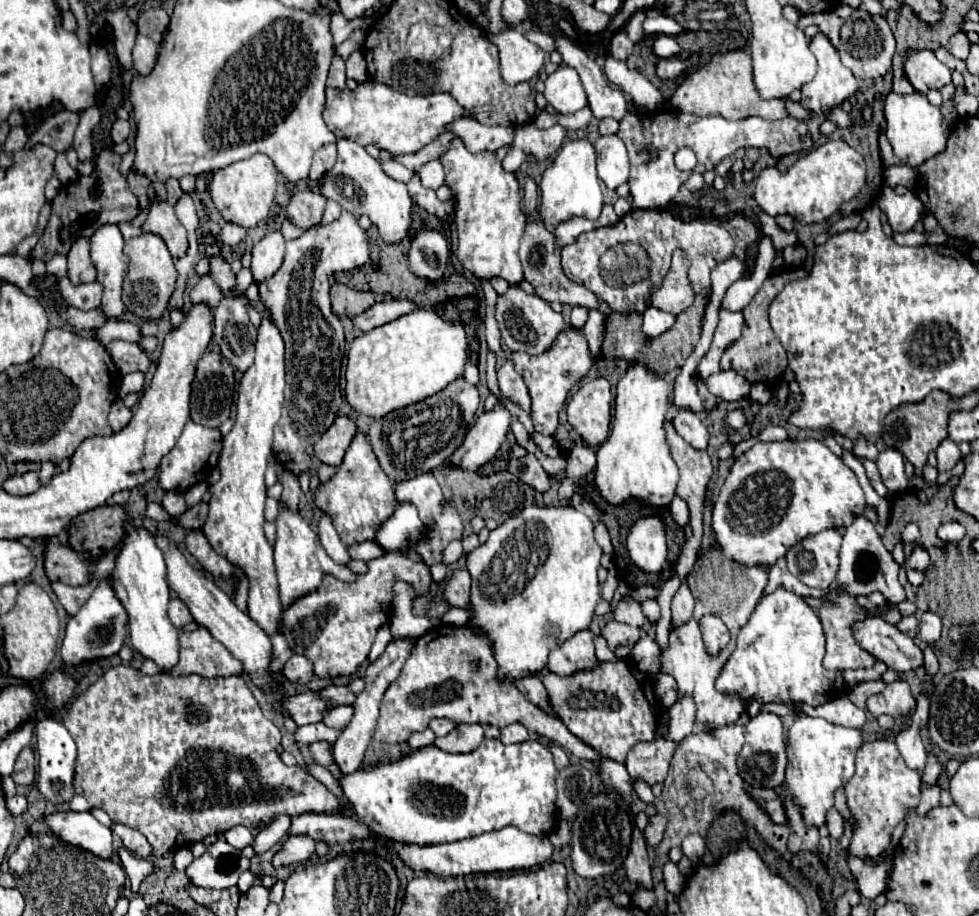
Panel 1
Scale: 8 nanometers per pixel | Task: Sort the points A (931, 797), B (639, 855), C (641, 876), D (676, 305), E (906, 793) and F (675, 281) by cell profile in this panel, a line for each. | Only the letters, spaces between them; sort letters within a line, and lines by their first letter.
A
B C
D F
E

